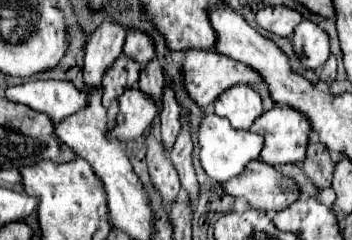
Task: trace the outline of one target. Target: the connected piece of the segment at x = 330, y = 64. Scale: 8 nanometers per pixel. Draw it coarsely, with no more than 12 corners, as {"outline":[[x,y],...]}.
{"outline":[[330,55],[318,73],[318,83],[332,85],[336,79],[336,57]]}

